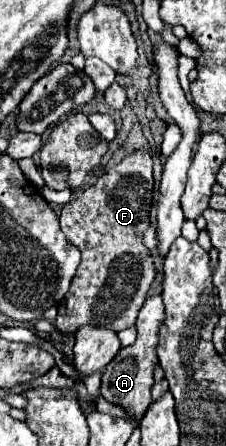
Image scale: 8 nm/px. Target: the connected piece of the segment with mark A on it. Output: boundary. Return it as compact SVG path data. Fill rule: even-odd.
M156 295L148 299L140 309L140 315L136 321L136 329L138 329L136 341L130 347L122 347L118 355L104 367L104 373L102 373L102 387L100 387L102 397L114 405L120 405L136 423L140 423L140 419L144 417L144 411L152 403L152 397L150 397L150 387L154 383L152 369L158 363L156 339L158 339L158 329L162 321L164 321L164 305L160 303L160 295Z

